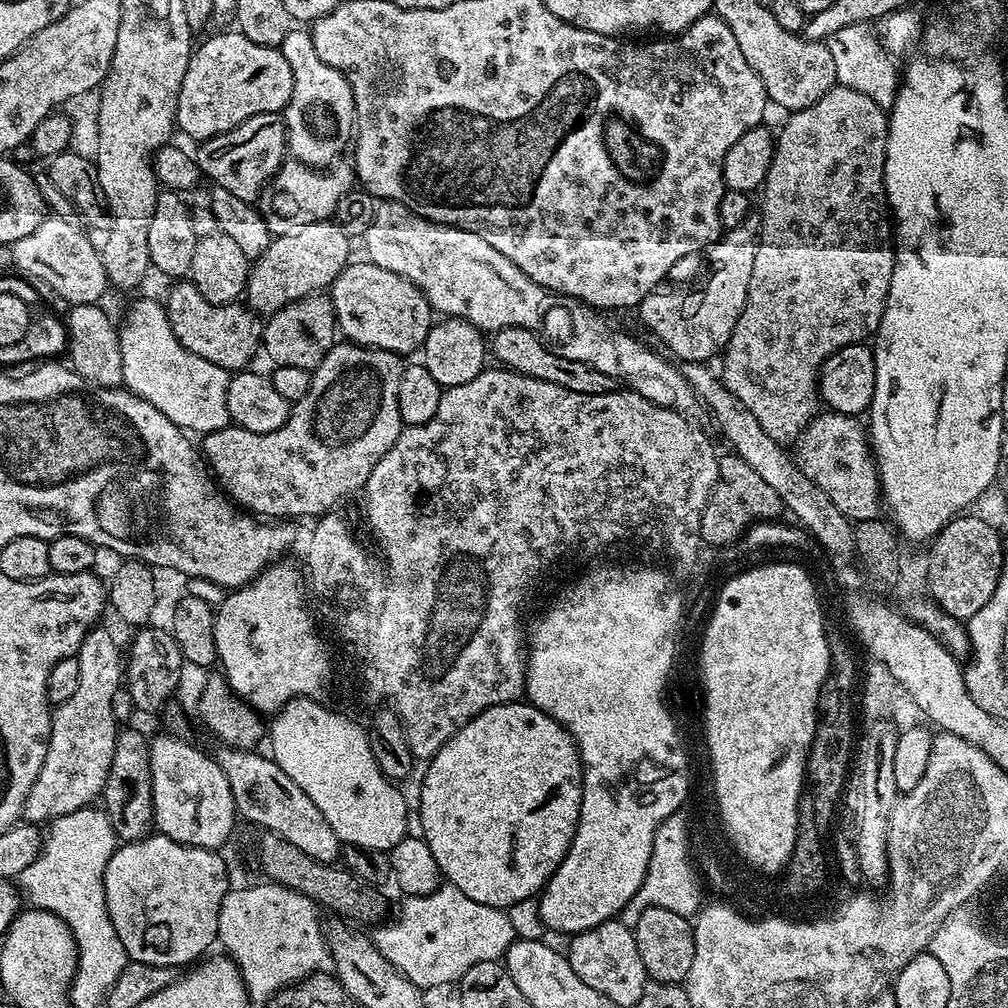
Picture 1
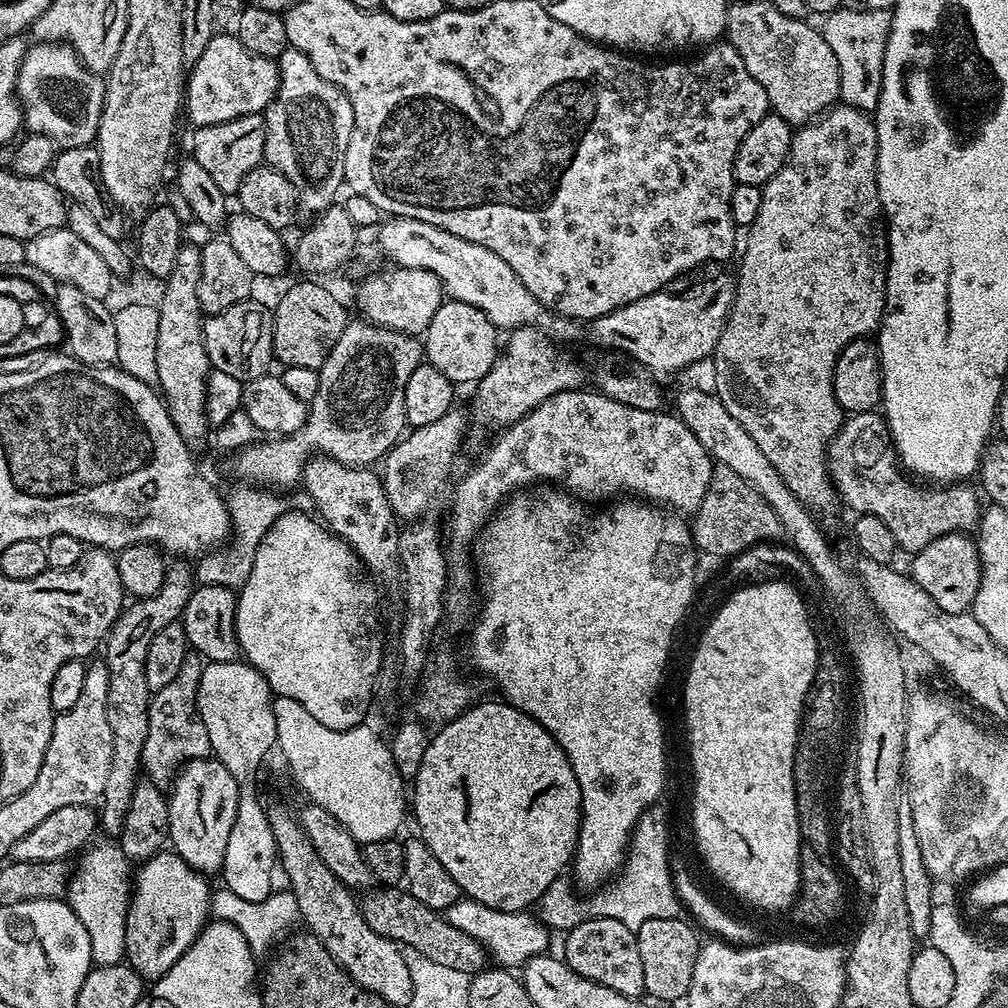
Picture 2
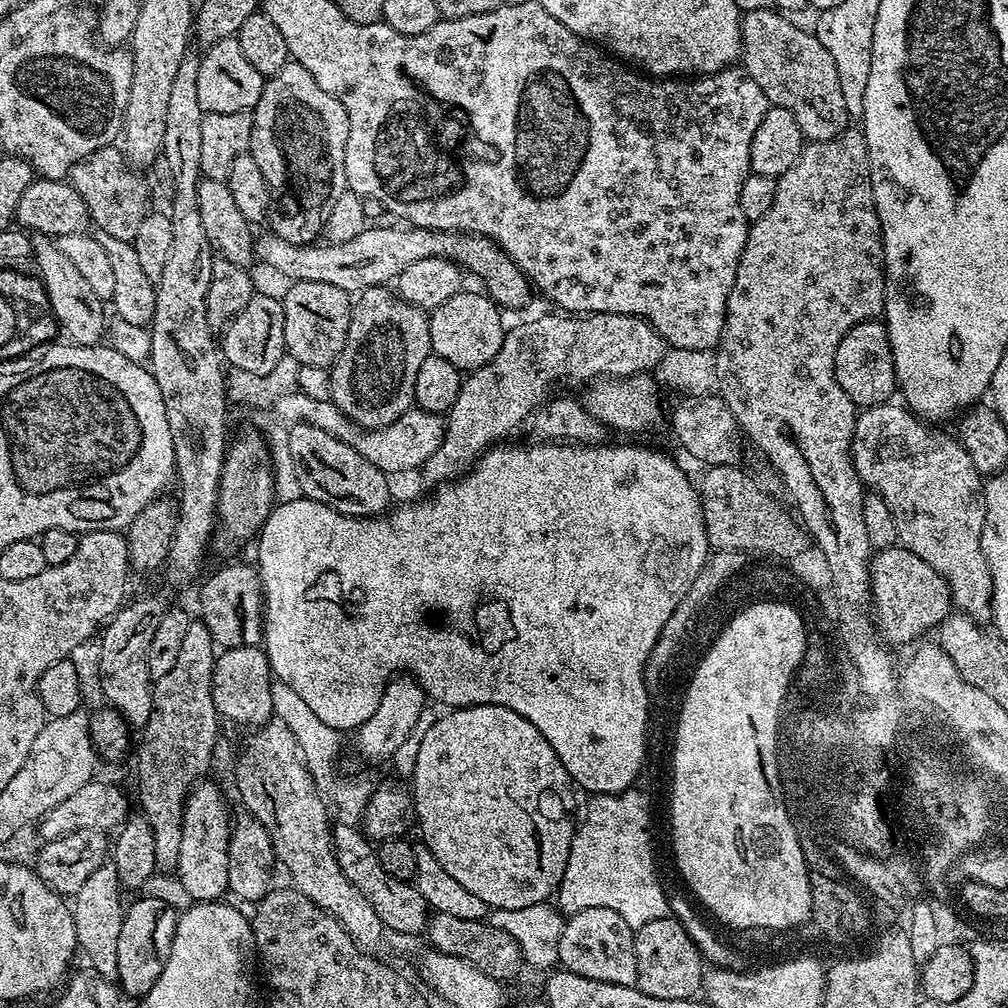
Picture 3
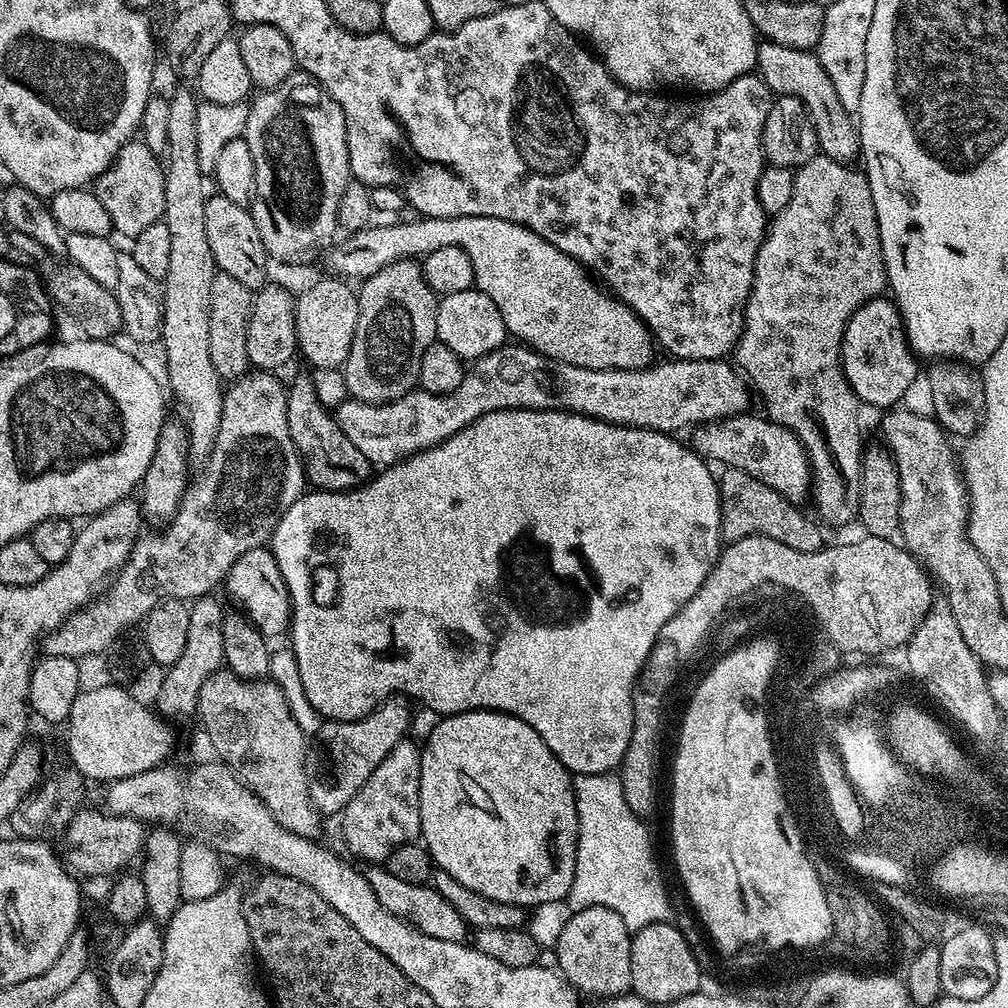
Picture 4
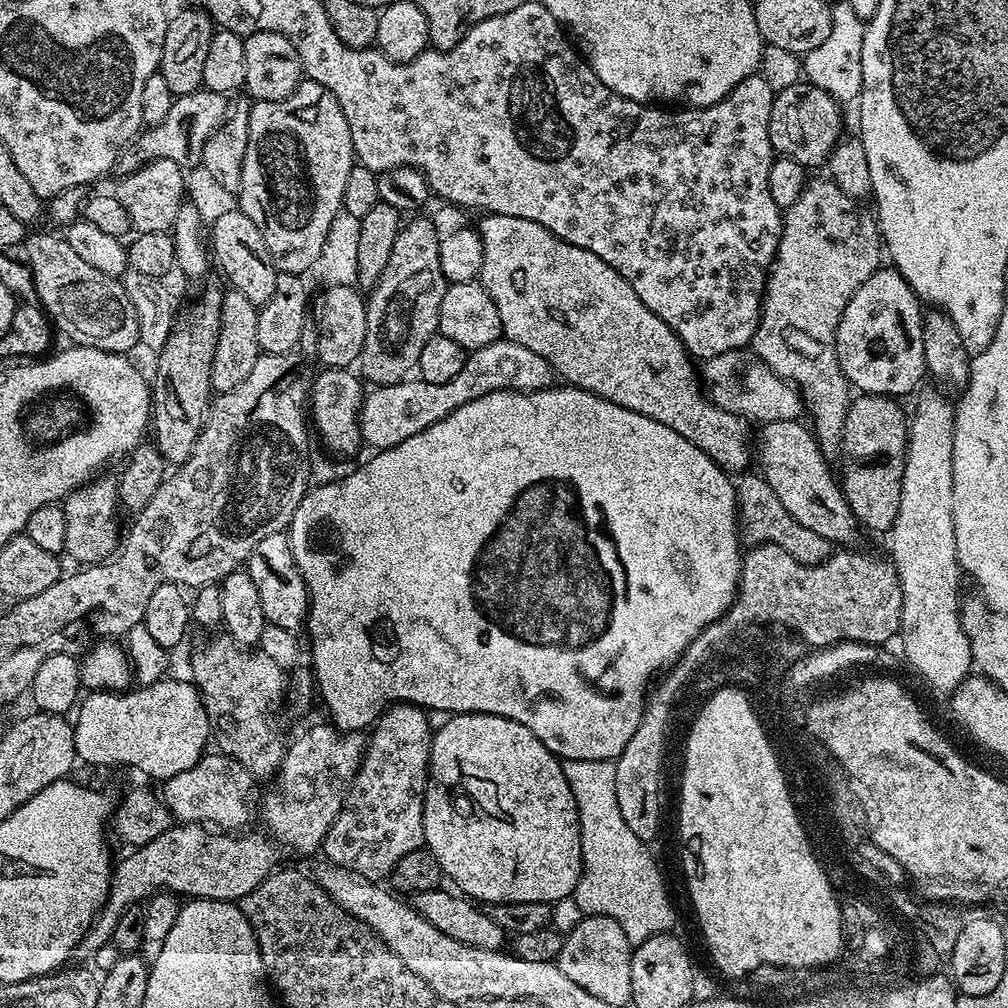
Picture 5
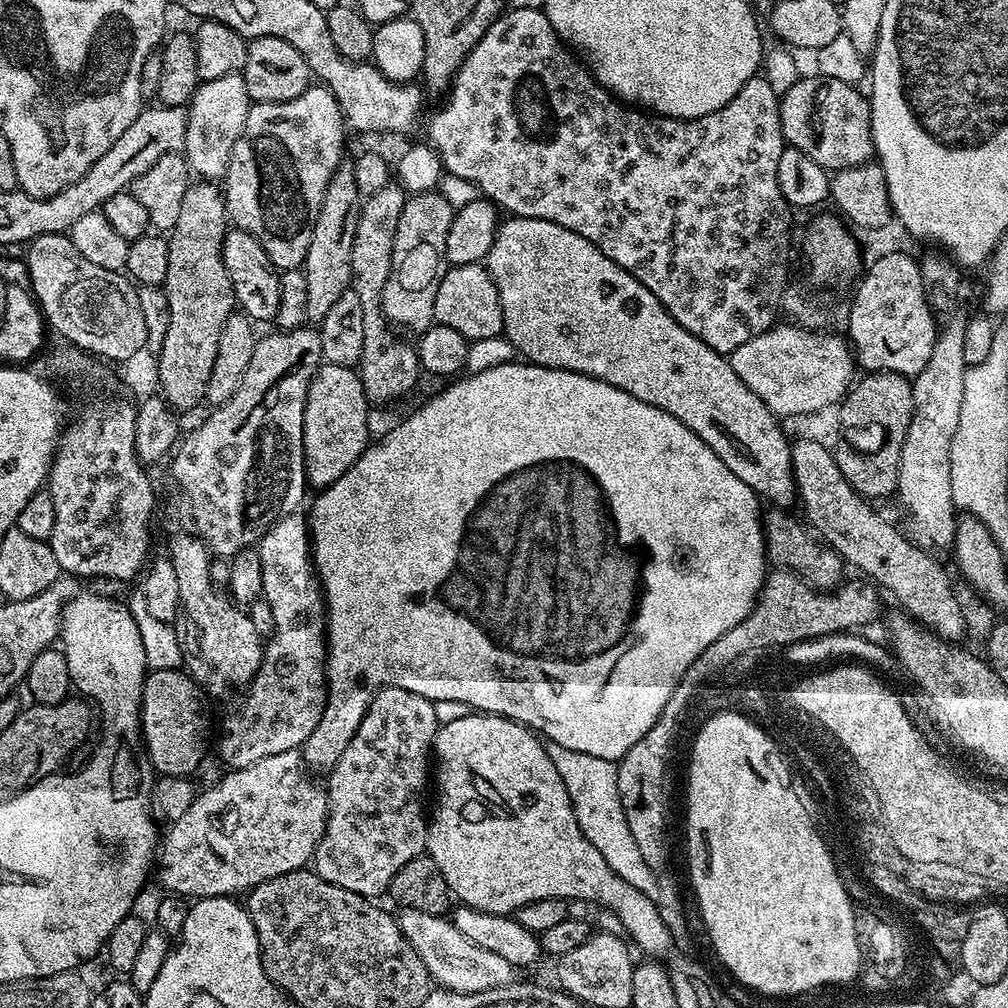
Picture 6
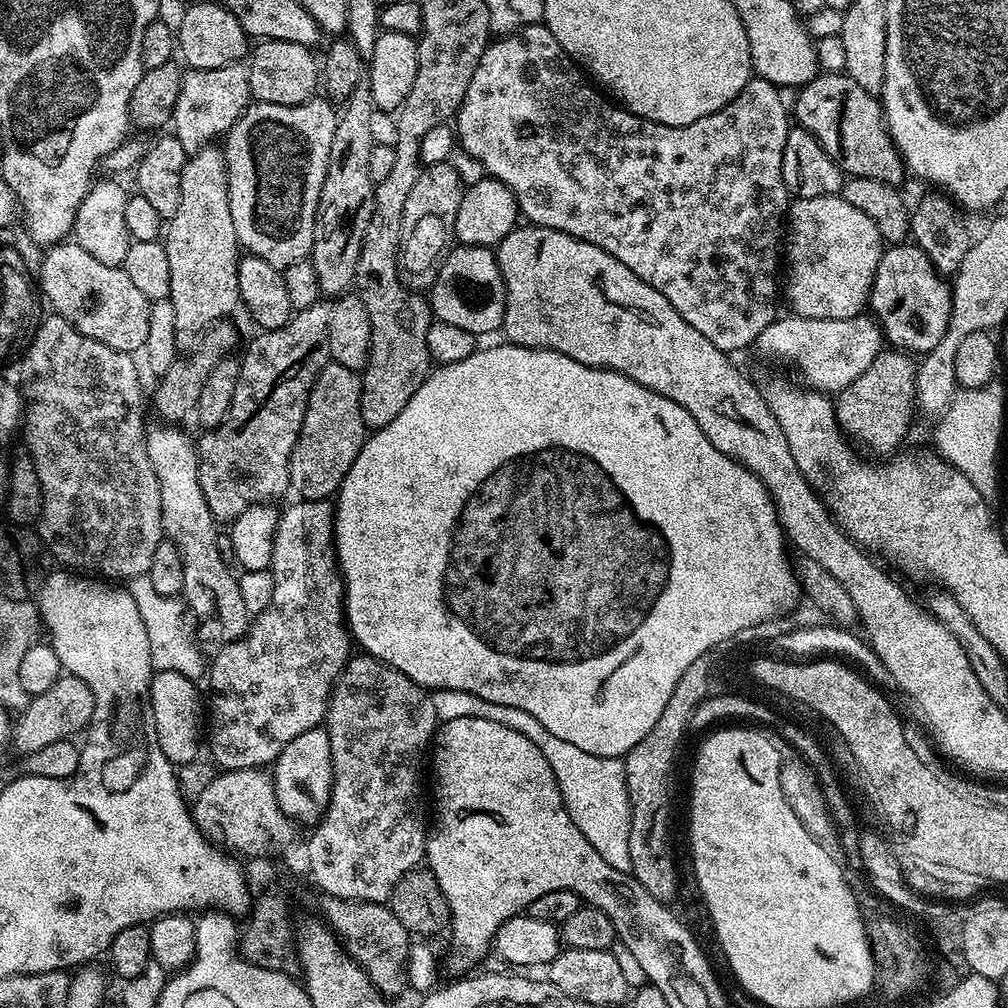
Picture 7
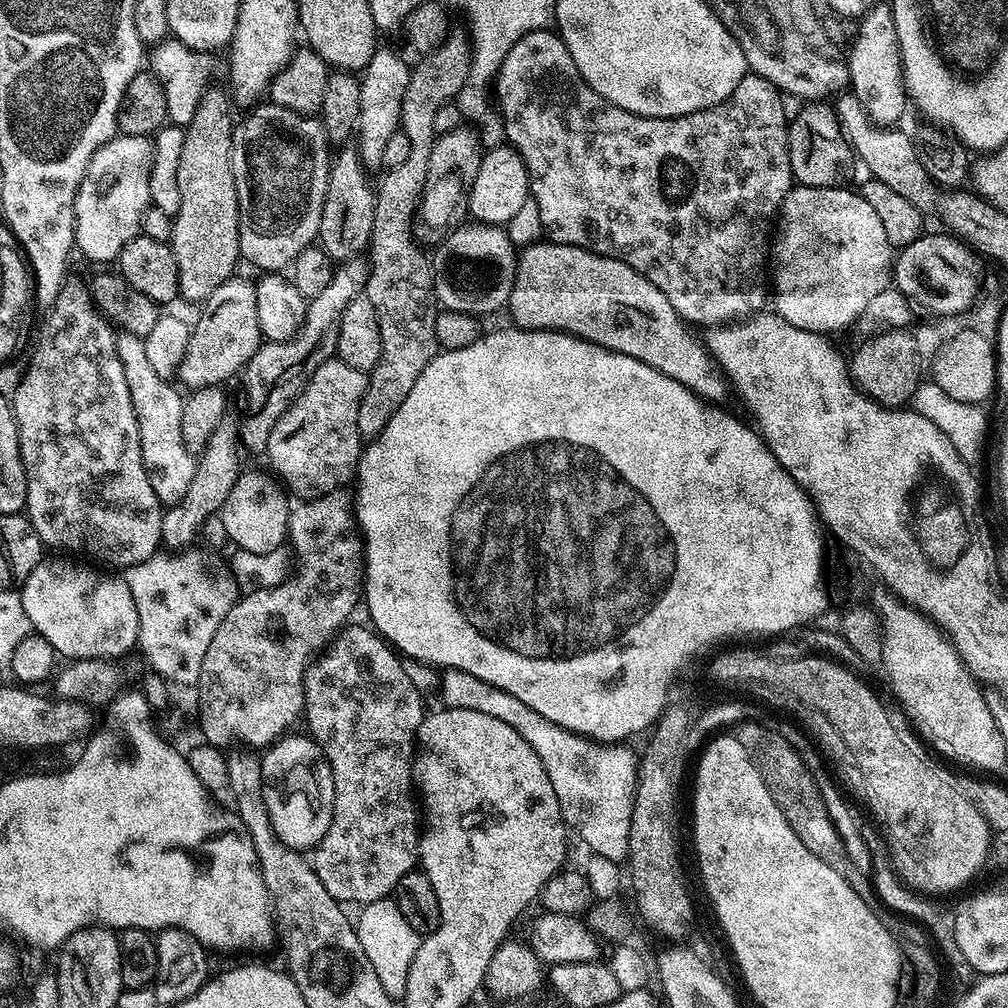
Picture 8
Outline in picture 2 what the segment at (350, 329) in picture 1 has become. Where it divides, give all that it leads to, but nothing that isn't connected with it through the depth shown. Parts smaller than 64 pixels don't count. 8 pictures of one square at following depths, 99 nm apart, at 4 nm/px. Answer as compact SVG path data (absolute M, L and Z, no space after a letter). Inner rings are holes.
M399 266L391 270L393 272L376 272L361 282L360 289L356 292L359 315L370 324L380 324L383 328L419 337L428 329L430 318L438 314L438 306L446 299L442 282L437 276L430 274L430 270Z

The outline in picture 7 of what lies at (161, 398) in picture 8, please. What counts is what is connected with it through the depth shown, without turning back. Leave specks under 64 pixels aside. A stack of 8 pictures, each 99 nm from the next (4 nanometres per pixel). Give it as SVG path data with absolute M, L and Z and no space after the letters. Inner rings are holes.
M156 422L144 434L146 454L150 454L150 466L154 466L154 474L158 474L158 490L162 494L162 526L167 539L180 551L182 570L184 571L183 599L193 613L205 616L208 620L217 620L222 631L228 635L229 641L239 640L248 631L250 615L246 605L242 602L237 573L228 569L224 556L220 553L220 536L216 533L218 521L212 515L208 500L202 494L202 486L198 478L198 462L196 457L196 444L184 432L179 432L179 427L168 422Z

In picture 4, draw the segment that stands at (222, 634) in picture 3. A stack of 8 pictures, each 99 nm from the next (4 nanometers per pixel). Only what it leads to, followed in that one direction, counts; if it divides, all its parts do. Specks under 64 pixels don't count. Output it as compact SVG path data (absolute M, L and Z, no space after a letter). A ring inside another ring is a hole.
M261 546L254 550L246 550L234 566L230 566L226 577L226 589L238 607L244 608L243 615L249 624L272 638L275 632L287 633L292 619L292 603L288 597L288 587L278 570L278 562L274 558L271 547Z

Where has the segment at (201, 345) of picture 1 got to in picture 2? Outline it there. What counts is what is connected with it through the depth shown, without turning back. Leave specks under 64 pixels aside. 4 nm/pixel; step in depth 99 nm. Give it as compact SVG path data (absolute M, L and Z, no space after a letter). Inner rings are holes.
M246 299L230 306L230 310L207 317L204 321L204 345L208 363L215 371L230 374L230 378L238 378L241 382L263 376L271 369L268 367L274 364L272 312L266 306Z

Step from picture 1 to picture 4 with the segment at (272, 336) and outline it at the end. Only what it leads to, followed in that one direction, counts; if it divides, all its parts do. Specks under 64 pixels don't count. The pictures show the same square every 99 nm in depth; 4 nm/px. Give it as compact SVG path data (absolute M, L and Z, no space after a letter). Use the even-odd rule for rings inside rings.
M320 278L310 290L296 296L296 347L299 355L304 355L312 363L313 369L343 369L354 342L354 330L358 326L357 289L347 279L331 279Z

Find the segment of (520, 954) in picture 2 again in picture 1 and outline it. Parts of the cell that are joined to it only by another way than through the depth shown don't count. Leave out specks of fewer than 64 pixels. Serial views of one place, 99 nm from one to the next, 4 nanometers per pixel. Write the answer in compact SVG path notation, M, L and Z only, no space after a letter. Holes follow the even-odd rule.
M447 882L441 883L433 893L424 897L404 896L400 901L400 913L396 920L382 925L377 932L373 931L371 937L376 949L421 990L442 988L444 984L455 985L466 974L466 970L470 970L470 966L478 962L503 961L508 947L517 939L505 909L474 902L474 898L466 898L466 894L458 890L458 886Z

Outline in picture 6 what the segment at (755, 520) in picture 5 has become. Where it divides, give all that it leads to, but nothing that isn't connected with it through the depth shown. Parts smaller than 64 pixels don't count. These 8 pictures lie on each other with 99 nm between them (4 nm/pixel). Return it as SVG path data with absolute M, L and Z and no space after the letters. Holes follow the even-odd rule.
M772 510L769 516L767 513L763 517L764 551L767 559L771 563L773 560L776 563L773 565L779 566L783 571L792 572L802 578L818 592L831 592L833 588L839 588L845 579L844 559L829 544L825 544L819 536L809 531L799 519L796 521L792 514L788 510Z

